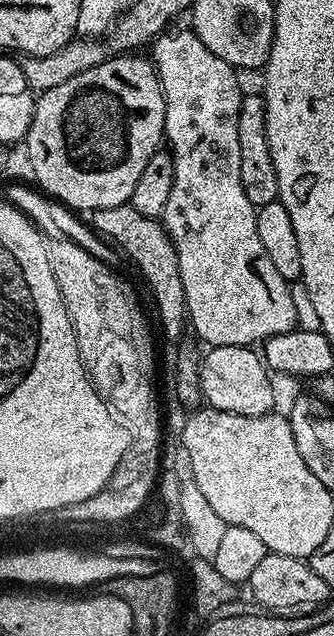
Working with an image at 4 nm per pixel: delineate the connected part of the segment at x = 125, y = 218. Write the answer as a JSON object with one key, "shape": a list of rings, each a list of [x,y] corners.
{"shape":[[[130,203],[111,206],[107,210],[95,210],[91,220],[95,231],[110,236],[133,259],[134,266],[141,271],[141,276],[157,303],[157,316],[161,319],[161,328],[165,331],[166,338],[179,339],[185,328],[187,330],[183,278],[179,278],[179,258],[164,223],[152,216],[139,214],[139,210],[135,210]]]}

